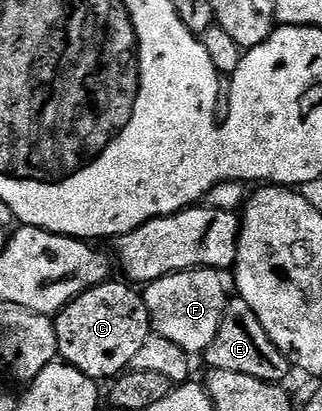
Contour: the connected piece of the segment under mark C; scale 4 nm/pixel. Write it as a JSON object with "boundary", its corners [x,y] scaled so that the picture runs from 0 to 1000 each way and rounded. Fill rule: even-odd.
{"boundary":[[[342,681],[264,706],[171,766],[165,796],[186,878],[245,895],[245,905],[292,925],[348,925],[385,910],[469,810],[447,723],[429,708],[422,715],[410,693],[376,686]]]}

